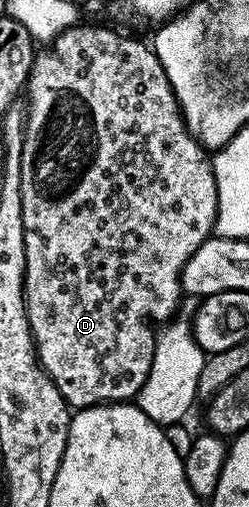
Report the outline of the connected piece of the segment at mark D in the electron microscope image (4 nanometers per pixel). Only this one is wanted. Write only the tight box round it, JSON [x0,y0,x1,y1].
[21,24,217,410]

